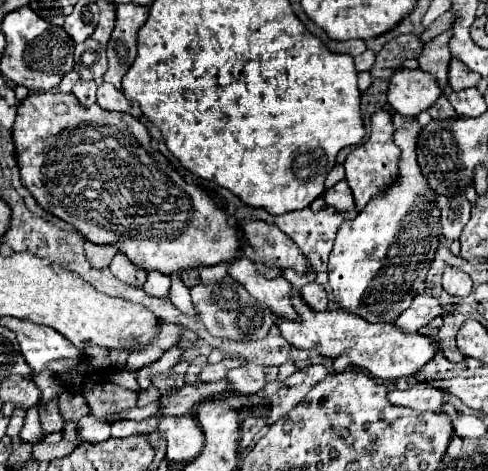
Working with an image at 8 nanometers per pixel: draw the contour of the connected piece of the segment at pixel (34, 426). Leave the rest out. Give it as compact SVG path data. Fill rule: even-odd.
M29 408L29 410L27 410L27 416L25 416L25 426L23 426L19 438L21 438L23 442L37 444L37 442L41 442L45 436L47 436L47 432L41 428L41 422L39 422L39 416L37 416L37 408Z

